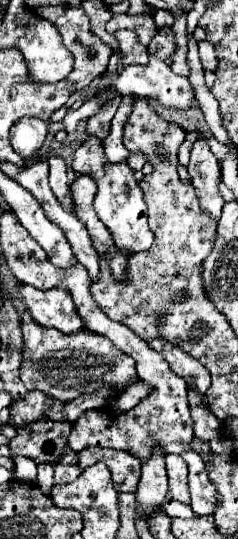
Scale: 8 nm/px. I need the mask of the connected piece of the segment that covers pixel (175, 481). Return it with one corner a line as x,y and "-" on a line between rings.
176,454
166,455
166,471
170,481
170,495
180,503
190,503
188,491
188,465

